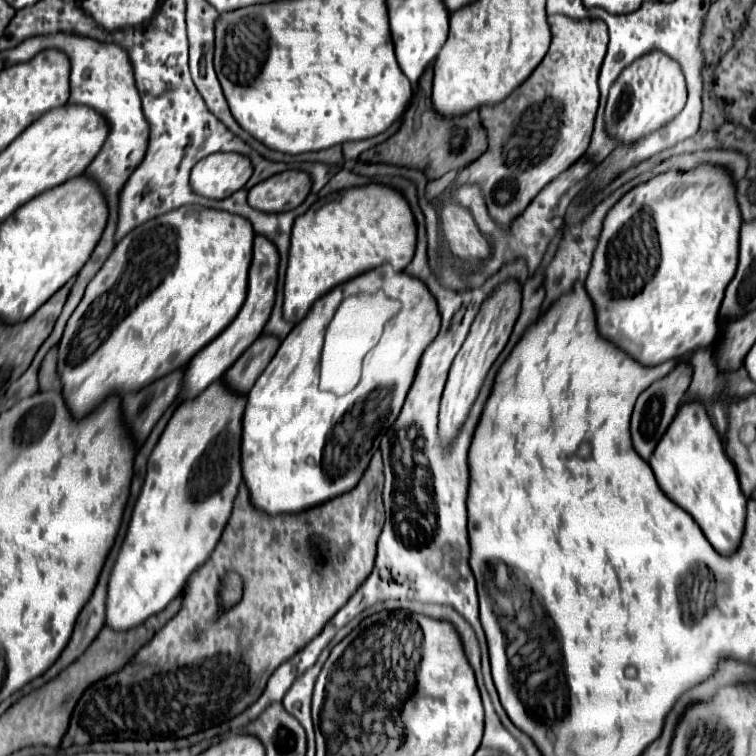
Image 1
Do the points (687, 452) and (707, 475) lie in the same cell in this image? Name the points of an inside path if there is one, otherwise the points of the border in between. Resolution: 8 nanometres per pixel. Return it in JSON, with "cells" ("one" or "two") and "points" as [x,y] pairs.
{"cells":"one","points":[[695,464]]}

